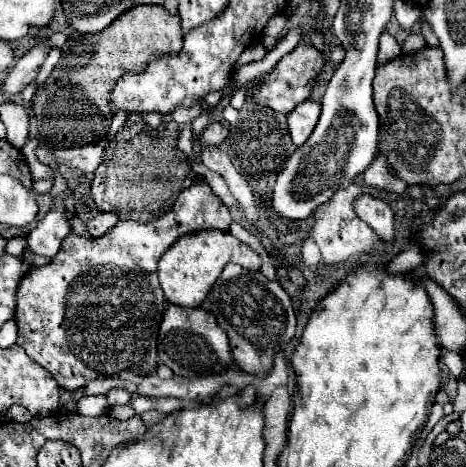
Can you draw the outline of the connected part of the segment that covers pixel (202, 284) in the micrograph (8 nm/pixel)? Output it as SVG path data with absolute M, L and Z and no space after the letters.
M202 229L190 235L180 237L158 261L158 279L166 299L180 307L198 307L212 283L220 277L226 263L238 263L246 269L260 269L260 257L242 241L232 237L228 231L220 229Z

